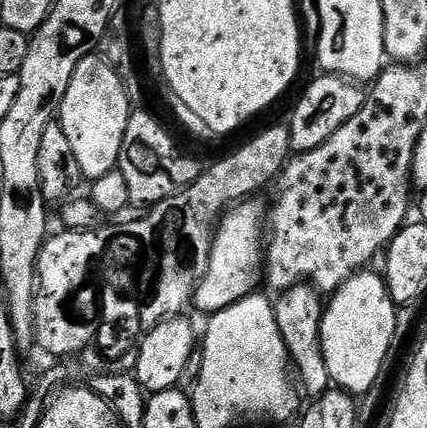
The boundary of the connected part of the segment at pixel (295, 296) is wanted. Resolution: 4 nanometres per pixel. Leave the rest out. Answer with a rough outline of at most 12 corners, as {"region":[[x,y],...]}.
{"region":[[309,283],[277,296],[276,325],[310,397],[332,387],[323,296]]}

